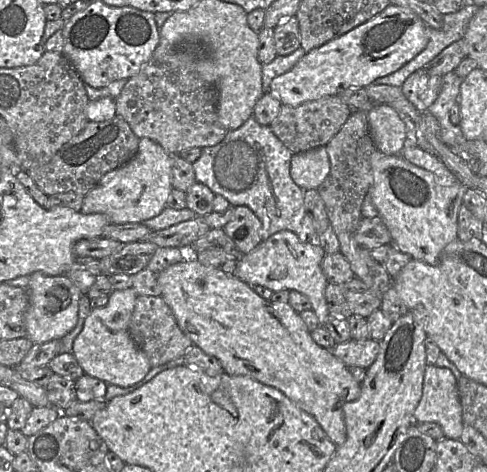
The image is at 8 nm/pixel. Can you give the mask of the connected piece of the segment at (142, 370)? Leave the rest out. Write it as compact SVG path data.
M133 287L115 290L110 293L106 306L91 310L73 343L73 355L85 374L120 387L129 387L145 378L151 369L150 362L129 334L137 297Z

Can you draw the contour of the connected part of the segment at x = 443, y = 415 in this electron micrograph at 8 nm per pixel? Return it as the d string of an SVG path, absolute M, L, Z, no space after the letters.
M426 365L421 399L413 414L415 423L435 422L439 424L446 438L460 440L463 430L462 406L457 381L450 369Z

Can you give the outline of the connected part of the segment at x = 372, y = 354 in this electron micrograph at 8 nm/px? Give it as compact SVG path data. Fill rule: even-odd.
M369 338L366 340L350 339L347 342L336 344L331 350L334 356L347 367L356 366L367 370L374 363L379 349L379 342Z

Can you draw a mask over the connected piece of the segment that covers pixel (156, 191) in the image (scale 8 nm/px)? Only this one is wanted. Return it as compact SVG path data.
M140 138L138 151L133 158L120 167L106 173L84 197L80 212L83 214L101 213L107 216L110 224L143 223L158 216L166 207L168 197L173 189L172 154L149 138Z

